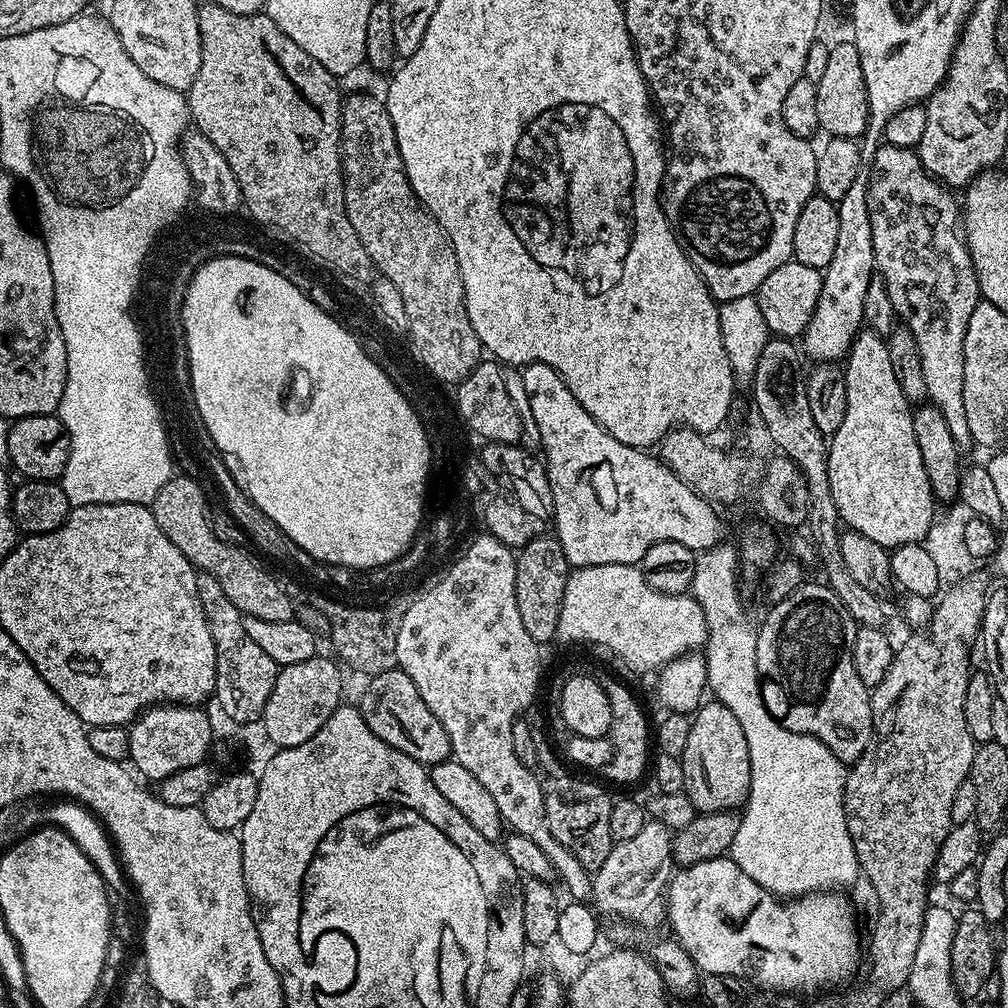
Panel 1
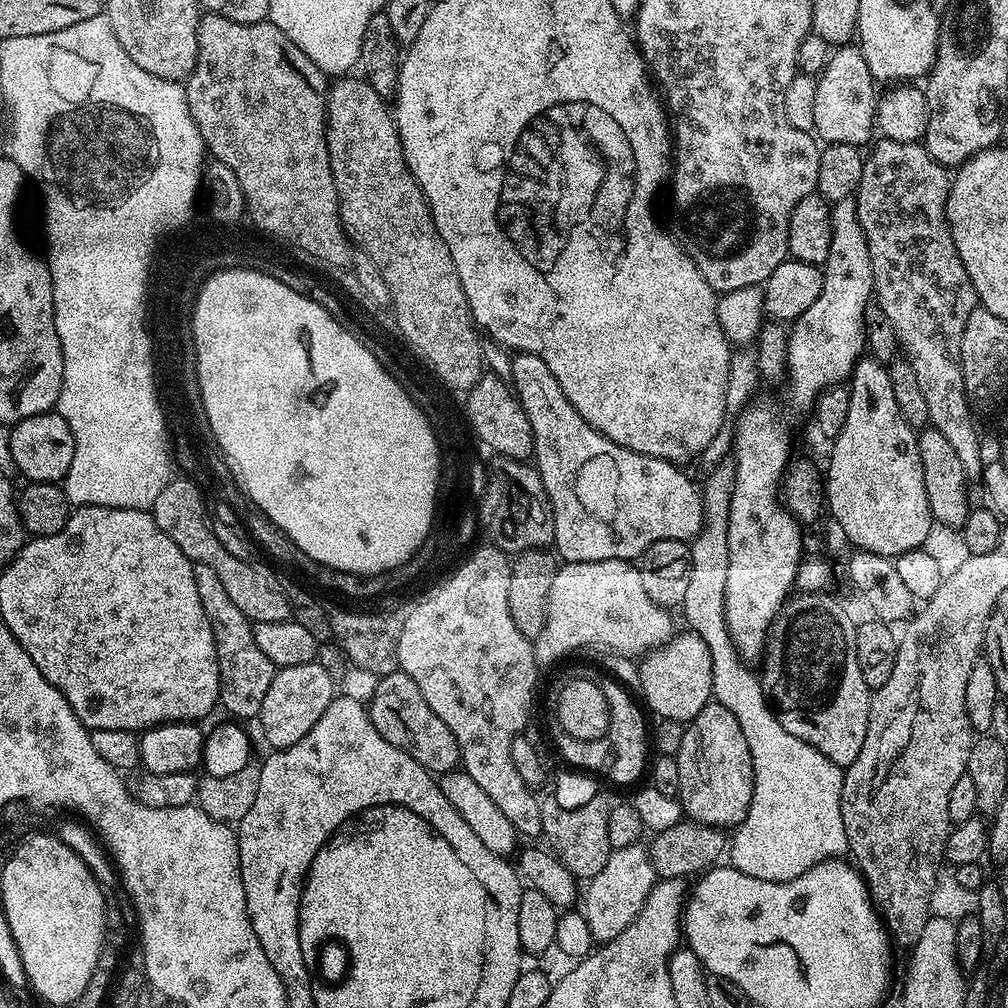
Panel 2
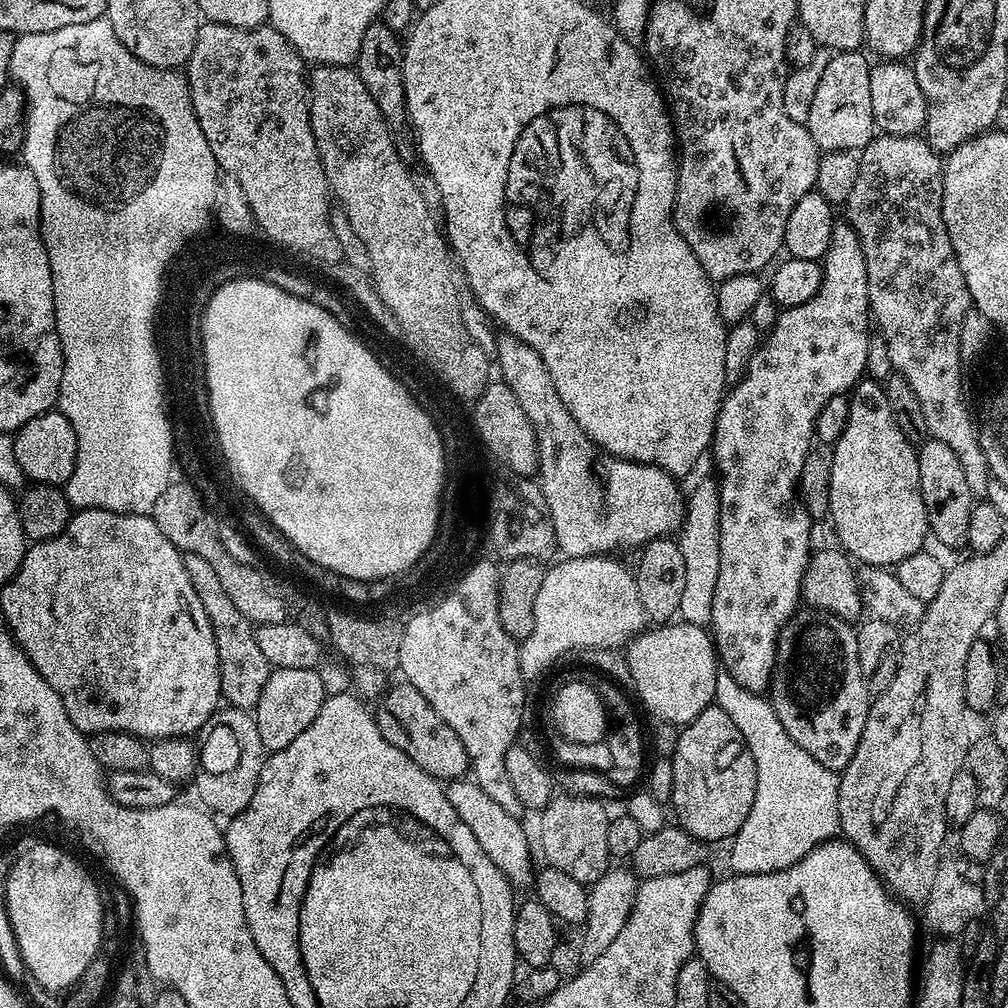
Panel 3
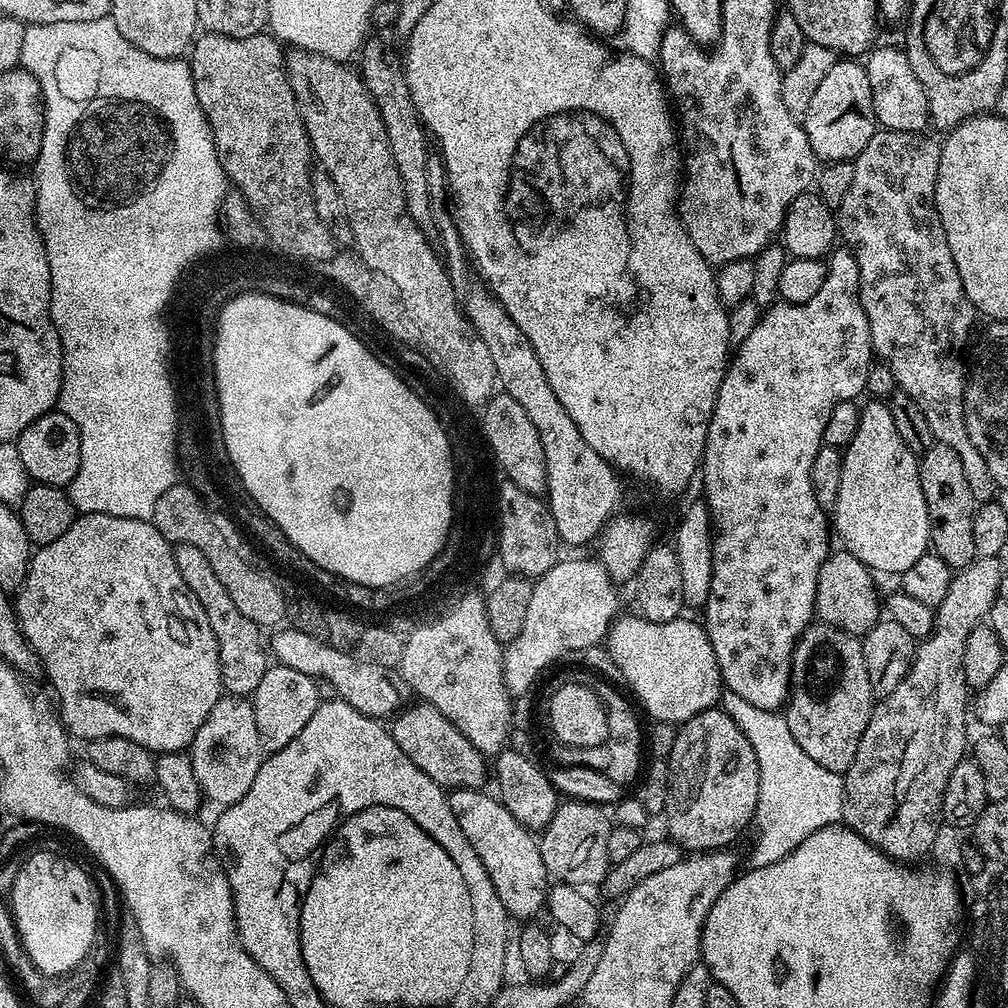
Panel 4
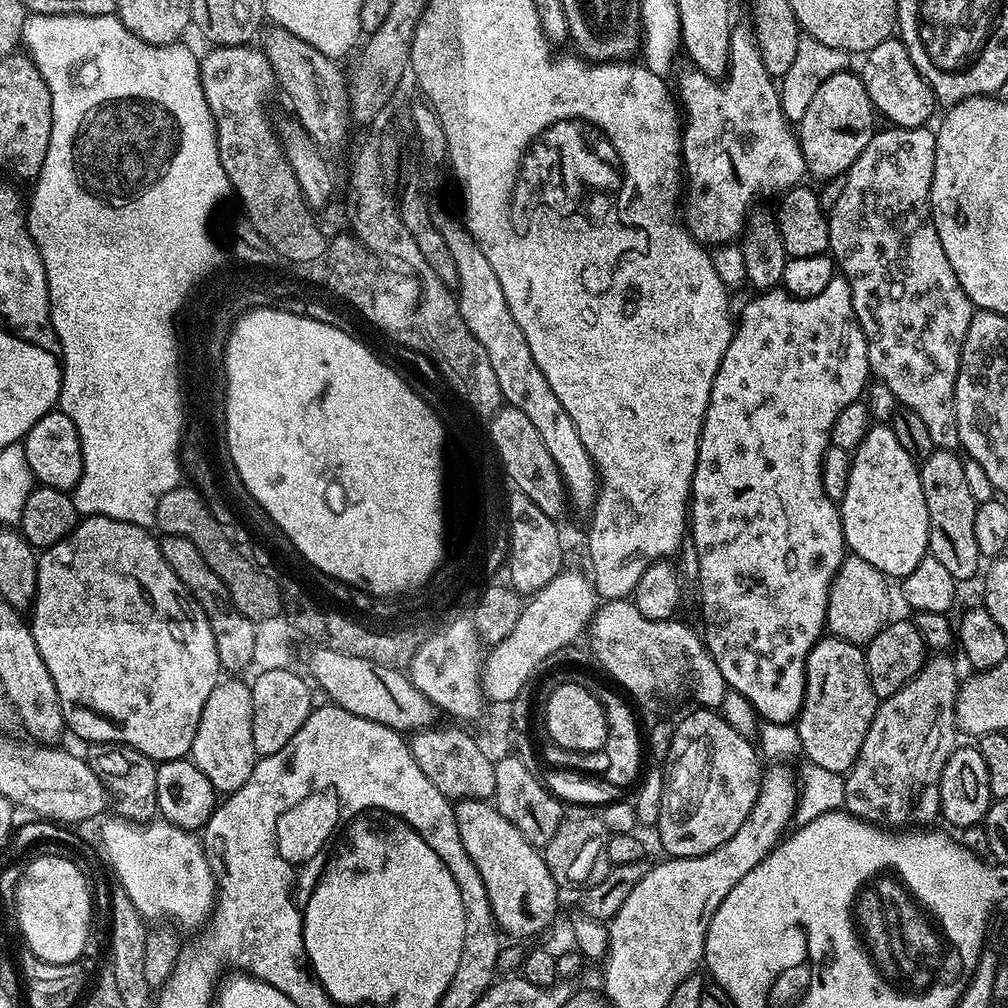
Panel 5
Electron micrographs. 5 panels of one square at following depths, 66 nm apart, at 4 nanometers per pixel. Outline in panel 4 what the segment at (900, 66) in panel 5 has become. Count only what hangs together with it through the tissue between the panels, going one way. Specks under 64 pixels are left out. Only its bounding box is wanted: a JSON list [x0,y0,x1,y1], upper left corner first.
[866,46,930,132]

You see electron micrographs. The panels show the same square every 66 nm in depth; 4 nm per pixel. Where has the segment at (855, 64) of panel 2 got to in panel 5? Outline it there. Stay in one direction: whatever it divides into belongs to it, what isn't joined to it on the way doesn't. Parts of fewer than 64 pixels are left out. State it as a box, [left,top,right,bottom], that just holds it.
[798,70,878,182]

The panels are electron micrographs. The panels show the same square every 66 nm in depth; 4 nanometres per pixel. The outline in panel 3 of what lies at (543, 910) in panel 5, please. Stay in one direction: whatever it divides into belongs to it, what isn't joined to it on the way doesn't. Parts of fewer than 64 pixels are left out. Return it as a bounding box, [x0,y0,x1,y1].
[444,778,534,886]

